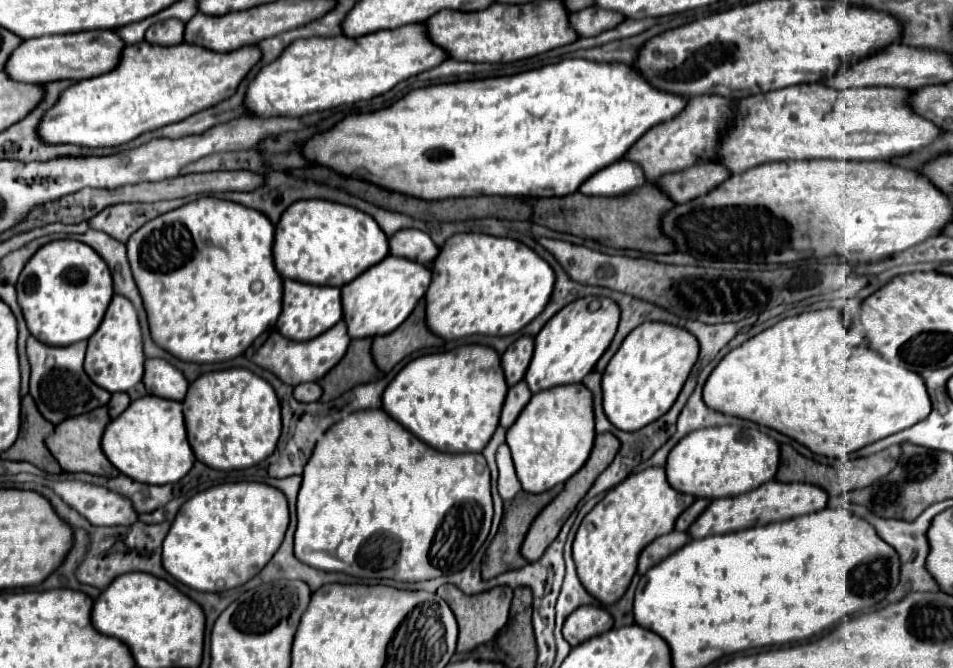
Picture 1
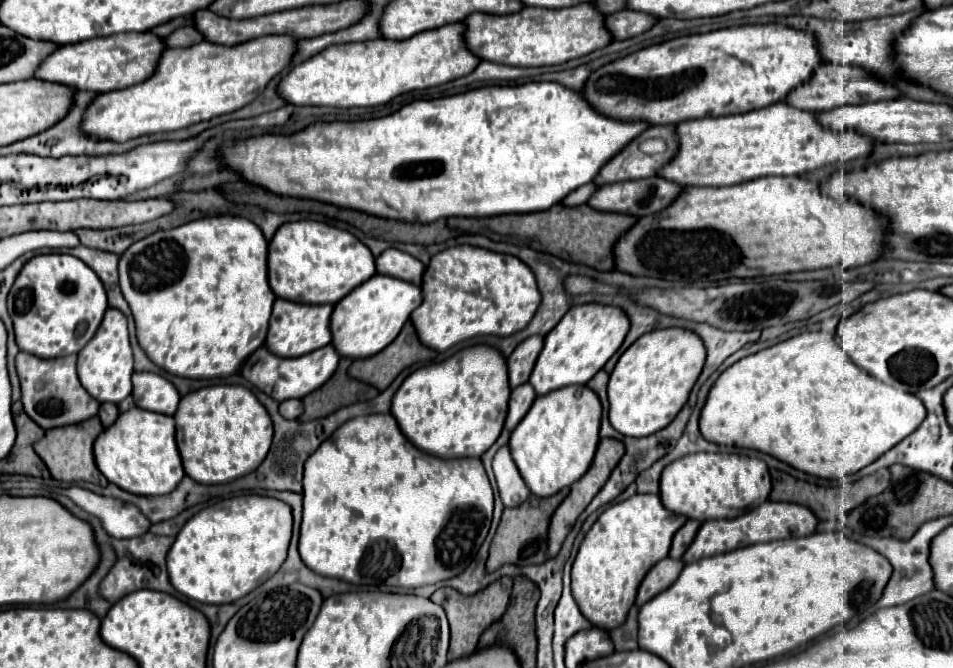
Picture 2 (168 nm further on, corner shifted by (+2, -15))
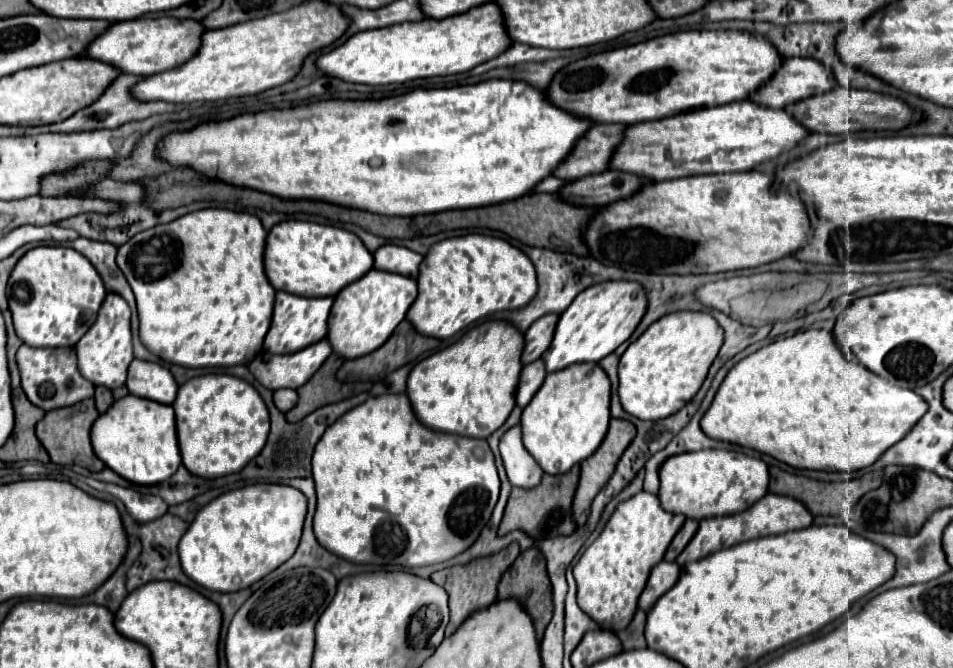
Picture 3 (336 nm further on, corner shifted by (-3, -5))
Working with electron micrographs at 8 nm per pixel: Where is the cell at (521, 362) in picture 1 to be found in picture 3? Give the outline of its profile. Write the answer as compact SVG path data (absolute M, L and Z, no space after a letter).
M546 314L542 318L538 318L526 332L526 348L522 354L522 364L530 364L534 360L538 360L550 346L552 336L554 336L554 328L558 324L558 314Z

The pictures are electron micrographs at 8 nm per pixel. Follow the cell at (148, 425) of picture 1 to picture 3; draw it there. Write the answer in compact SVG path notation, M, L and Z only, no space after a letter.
M124 396L96 418L90 430L94 454L116 474L136 484L160 484L182 464L172 406L138 396Z

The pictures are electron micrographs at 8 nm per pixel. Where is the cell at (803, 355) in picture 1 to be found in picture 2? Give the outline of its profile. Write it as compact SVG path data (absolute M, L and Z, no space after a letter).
M805 332L729 366L717 378L707 396L699 428L705 440L715 444L755 448L807 474L819 478L843 478L877 460L889 448L915 432L923 420L925 406L915 394L891 388L863 372L853 360L849 360L833 334Z

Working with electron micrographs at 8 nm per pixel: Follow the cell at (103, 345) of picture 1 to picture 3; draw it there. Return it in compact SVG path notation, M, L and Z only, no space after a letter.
M106 294L104 304L100 306L94 326L80 338L76 344L78 352L78 370L96 386L108 386L110 390L126 382L126 370L134 360L132 354L132 334L130 334L130 308L118 294Z

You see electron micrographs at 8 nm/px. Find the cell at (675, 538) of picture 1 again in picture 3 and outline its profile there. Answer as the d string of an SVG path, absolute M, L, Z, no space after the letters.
M662 560L660 564L656 564L654 570L650 572L648 584L640 596L640 602L638 602L640 610L648 612L656 604L656 600L676 584L678 576L680 576L680 566L676 562Z

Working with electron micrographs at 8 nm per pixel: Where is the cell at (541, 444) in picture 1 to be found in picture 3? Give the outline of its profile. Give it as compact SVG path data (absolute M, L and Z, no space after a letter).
M572 364L564 370L550 372L544 380L544 386L534 394L532 402L522 412L522 440L526 450L536 458L548 474L564 474L574 464L586 460L604 440L610 420L610 378L600 368L600 364Z

